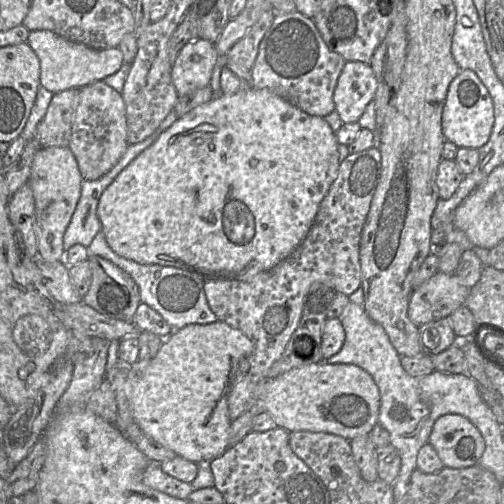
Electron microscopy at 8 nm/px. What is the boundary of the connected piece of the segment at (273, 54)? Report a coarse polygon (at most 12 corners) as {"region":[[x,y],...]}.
{"region":[[276,13],[251,86],[309,115],[335,111],[345,63],[312,18]]}

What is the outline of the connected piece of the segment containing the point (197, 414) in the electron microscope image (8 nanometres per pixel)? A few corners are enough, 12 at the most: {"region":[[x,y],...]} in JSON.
{"region":[[217,320],[132,364],[140,429],[194,463],[229,447],[254,353]]}

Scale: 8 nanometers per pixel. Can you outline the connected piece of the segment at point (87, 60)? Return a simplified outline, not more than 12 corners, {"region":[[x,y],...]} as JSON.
{"region":[[29,31],[40,85],[54,94],[123,66],[118,47],[93,49]]}

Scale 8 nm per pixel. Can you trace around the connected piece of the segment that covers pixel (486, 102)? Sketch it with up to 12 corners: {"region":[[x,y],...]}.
{"region":[[460,70],[442,112],[446,141],[479,150],[494,105],[474,71]]}

